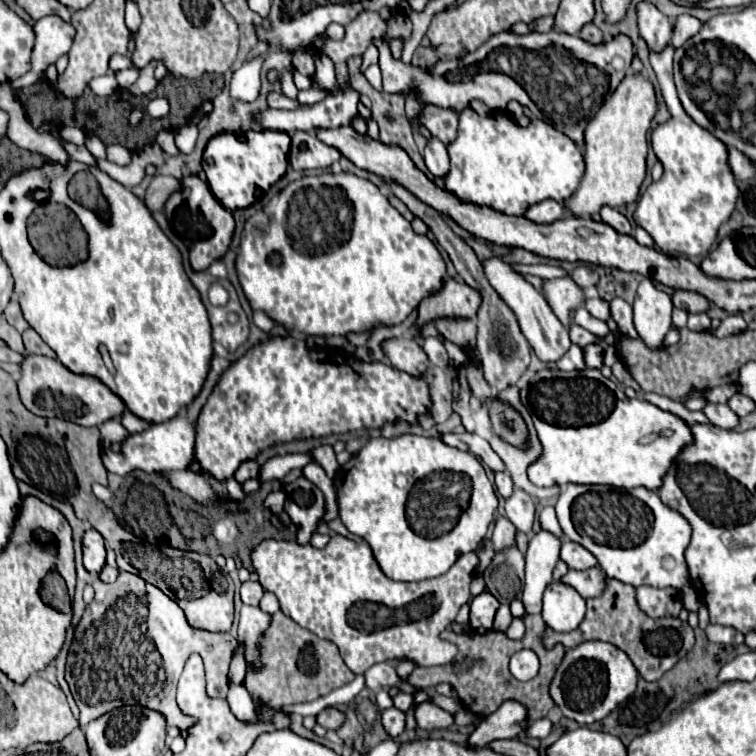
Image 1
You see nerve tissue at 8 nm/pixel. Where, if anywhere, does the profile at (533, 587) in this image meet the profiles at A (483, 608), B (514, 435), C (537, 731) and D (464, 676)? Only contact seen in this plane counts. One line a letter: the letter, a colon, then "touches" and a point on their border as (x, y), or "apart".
A: apart
B: apart
C: apart
D: touches (532, 614)

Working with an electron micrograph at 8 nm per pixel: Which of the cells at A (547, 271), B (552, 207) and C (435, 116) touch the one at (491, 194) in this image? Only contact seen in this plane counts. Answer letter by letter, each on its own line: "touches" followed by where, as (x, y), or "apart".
A: apart
B: touches (542, 201)
C: touches (457, 132)

